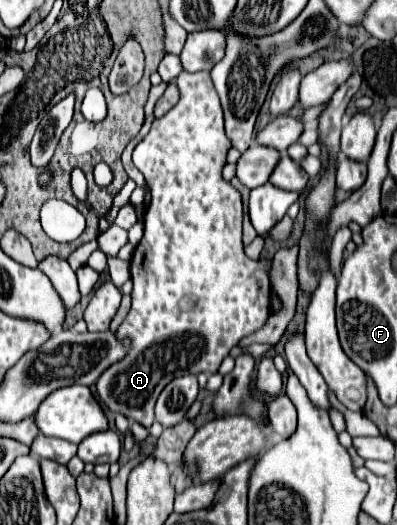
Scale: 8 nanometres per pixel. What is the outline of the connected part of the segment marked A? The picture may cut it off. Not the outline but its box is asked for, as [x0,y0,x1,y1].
[96,71,270,429]

